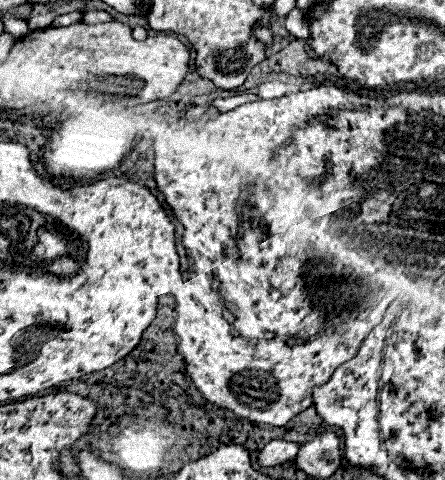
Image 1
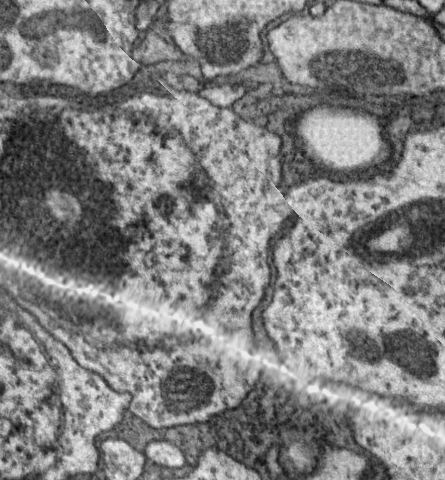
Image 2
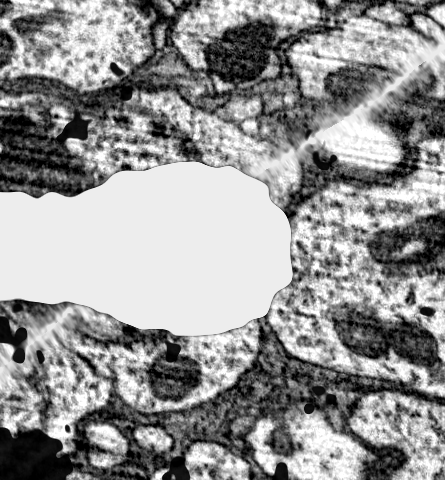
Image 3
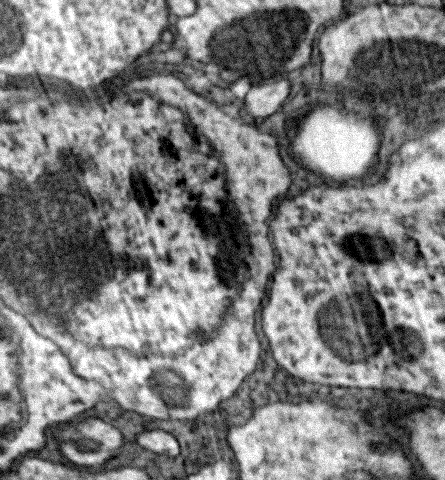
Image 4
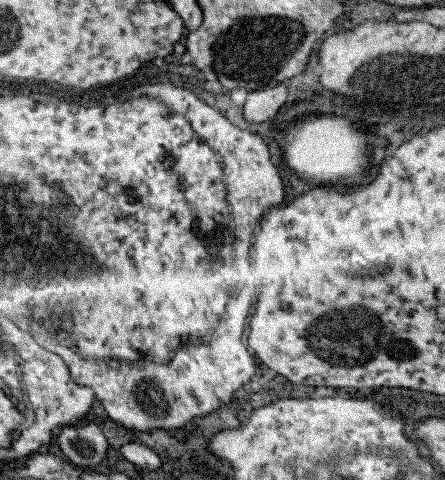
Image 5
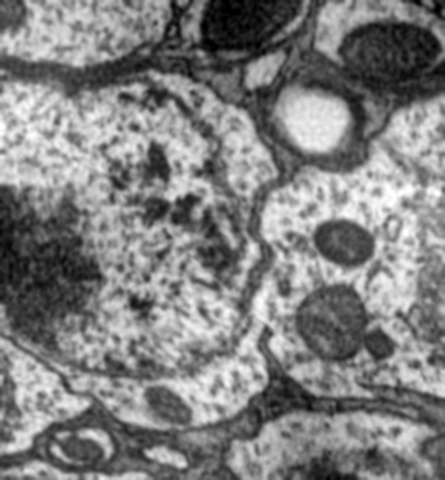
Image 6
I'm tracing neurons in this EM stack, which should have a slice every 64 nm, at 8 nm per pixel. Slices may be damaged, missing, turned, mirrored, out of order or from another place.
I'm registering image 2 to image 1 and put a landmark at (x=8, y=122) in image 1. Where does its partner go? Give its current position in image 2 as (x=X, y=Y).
(x=430, y=113)

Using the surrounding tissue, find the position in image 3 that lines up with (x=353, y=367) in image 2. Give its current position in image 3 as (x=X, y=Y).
(x=358, y=355)

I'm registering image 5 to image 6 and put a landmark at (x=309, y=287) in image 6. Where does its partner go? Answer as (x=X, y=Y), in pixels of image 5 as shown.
(x=312, y=310)

